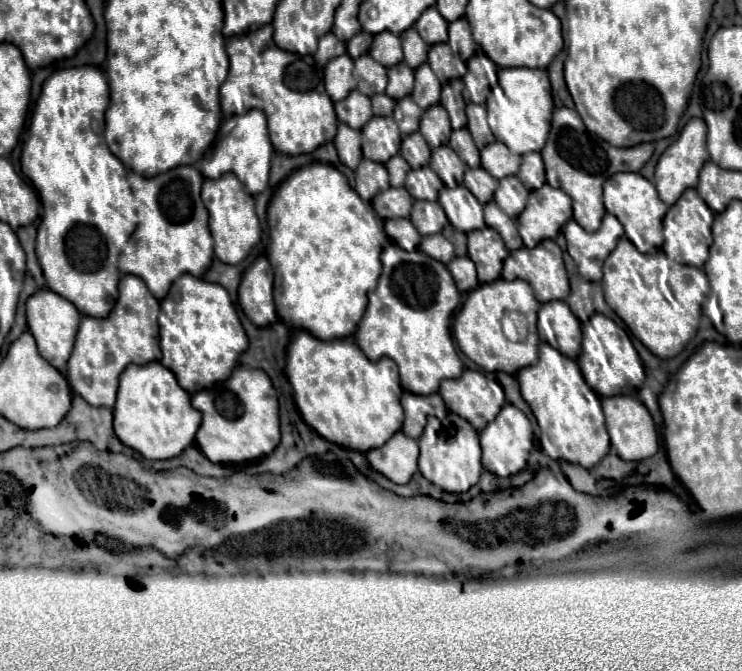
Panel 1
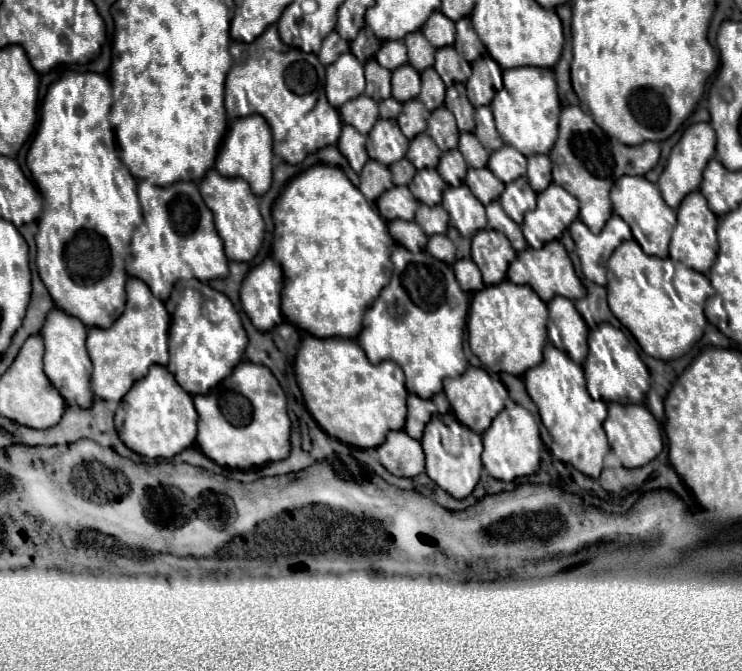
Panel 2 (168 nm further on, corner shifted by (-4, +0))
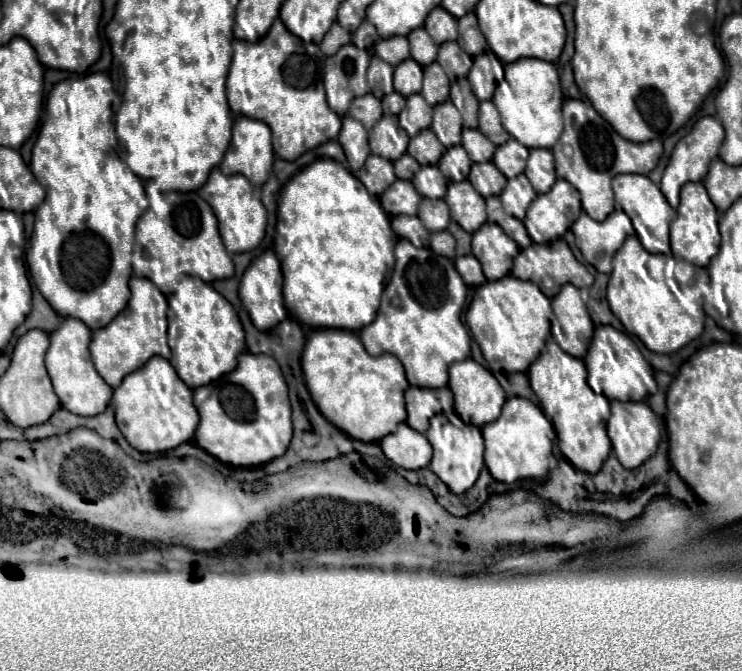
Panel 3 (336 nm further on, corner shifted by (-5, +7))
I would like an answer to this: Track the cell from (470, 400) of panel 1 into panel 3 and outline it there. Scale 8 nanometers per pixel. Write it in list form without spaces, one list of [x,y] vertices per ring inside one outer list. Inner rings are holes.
[[[473,358],[451,364],[451,368],[449,368],[449,388],[455,396],[455,412],[461,416],[461,420],[465,424],[483,426],[483,424],[495,422],[499,418],[501,408],[505,404],[505,390],[495,380],[495,376],[487,368],[477,364]]]

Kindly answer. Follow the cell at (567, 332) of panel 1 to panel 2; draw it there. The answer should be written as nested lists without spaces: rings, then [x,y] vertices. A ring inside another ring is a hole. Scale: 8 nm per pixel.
[[[554,297],[548,303],[548,339],[561,351],[566,351],[572,361],[584,363],[588,355],[588,327],[582,315],[576,311],[574,301],[566,297]]]

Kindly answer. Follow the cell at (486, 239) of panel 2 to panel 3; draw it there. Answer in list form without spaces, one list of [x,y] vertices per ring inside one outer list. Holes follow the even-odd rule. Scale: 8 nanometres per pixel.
[[[487,222],[473,234],[473,256],[481,262],[487,280],[507,276],[517,252],[519,246],[497,224]]]

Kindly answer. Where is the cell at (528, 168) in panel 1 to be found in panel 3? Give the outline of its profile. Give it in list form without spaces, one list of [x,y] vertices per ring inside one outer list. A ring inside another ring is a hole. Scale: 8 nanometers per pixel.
[[[547,148],[531,150],[527,168],[525,168],[525,176],[531,180],[531,186],[535,188],[535,192],[539,192],[539,194],[547,192],[553,186],[553,182],[557,180],[551,150],[547,150]]]

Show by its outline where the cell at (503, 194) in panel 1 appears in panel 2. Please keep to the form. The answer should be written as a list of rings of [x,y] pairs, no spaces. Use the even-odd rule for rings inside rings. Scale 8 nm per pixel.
[[[524,177],[506,183],[506,191],[498,199],[504,207],[504,211],[520,225],[526,211],[532,211],[536,207],[536,193],[528,185]]]

